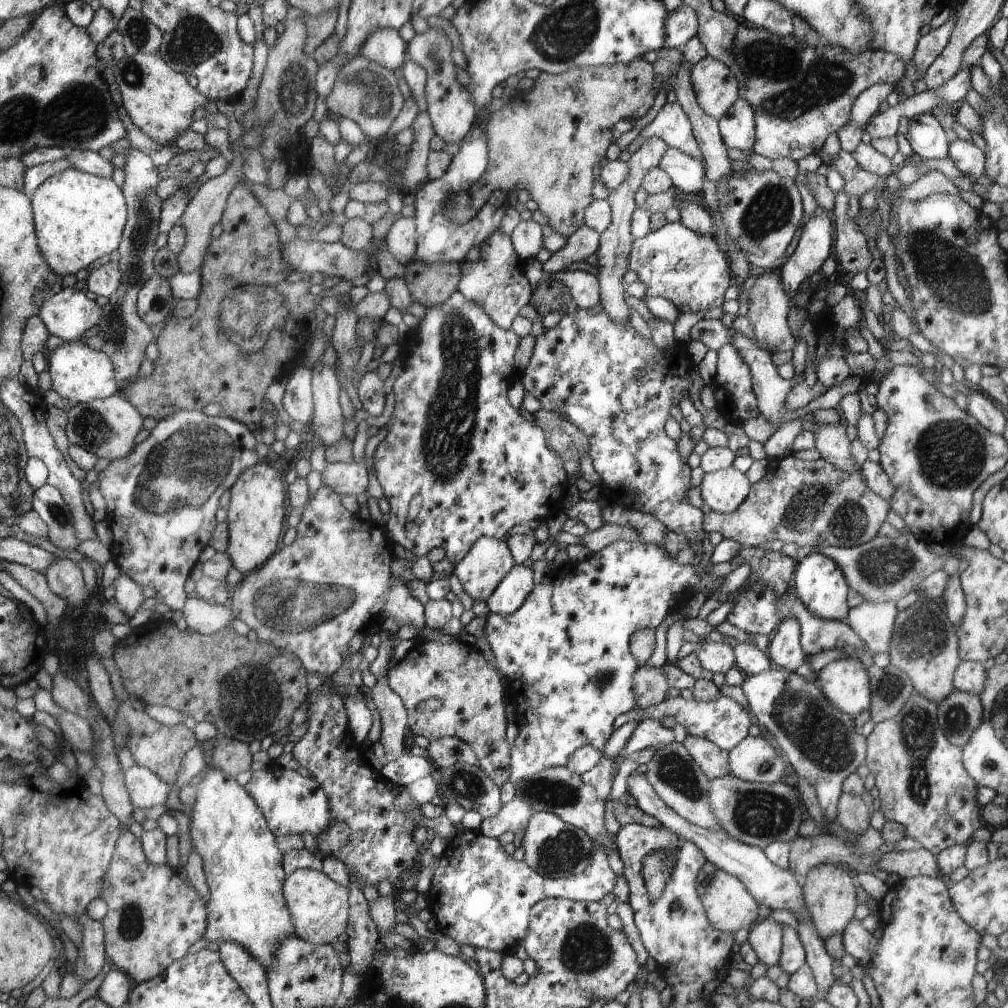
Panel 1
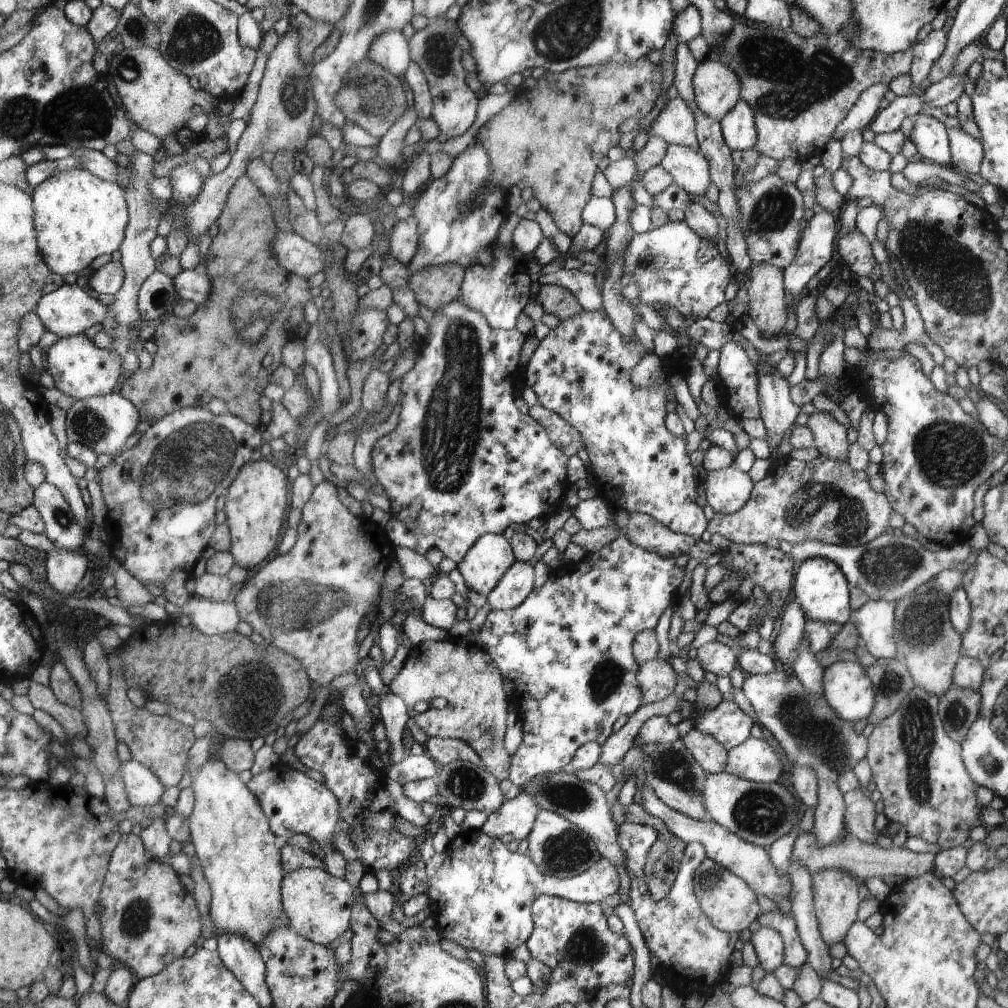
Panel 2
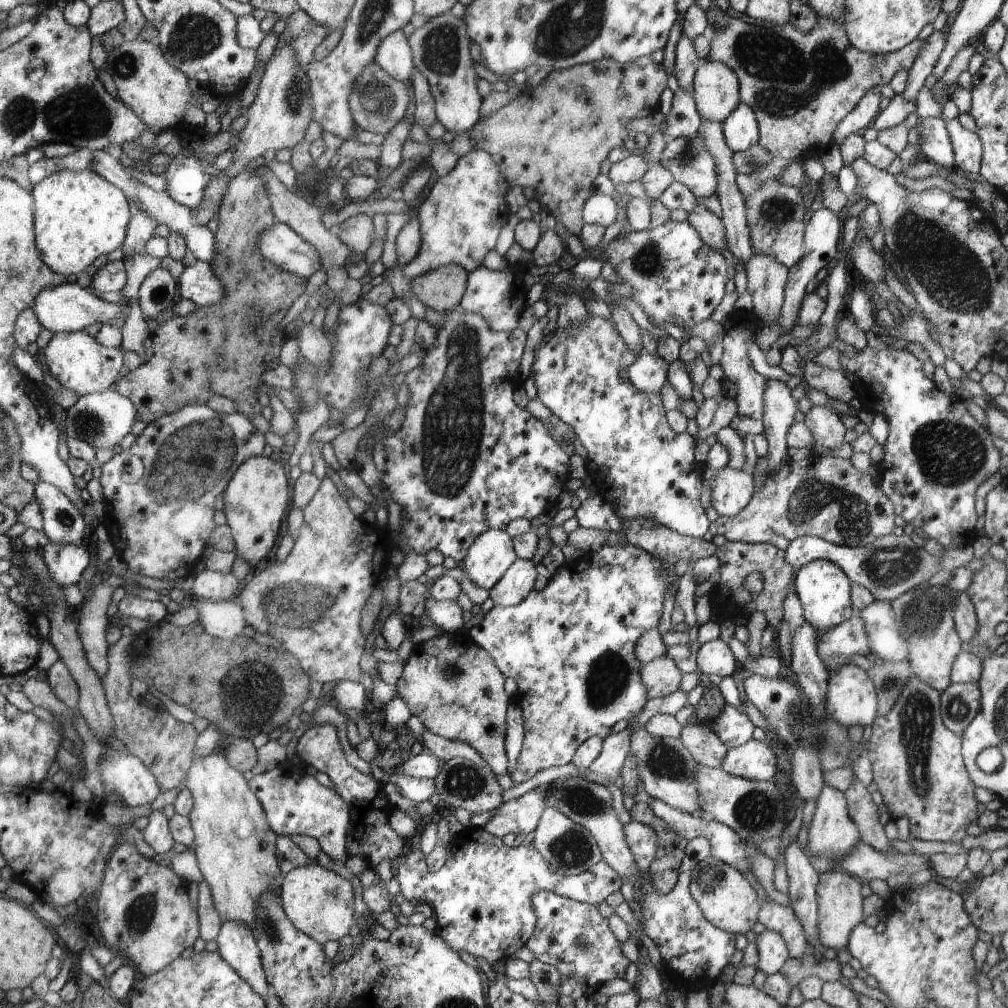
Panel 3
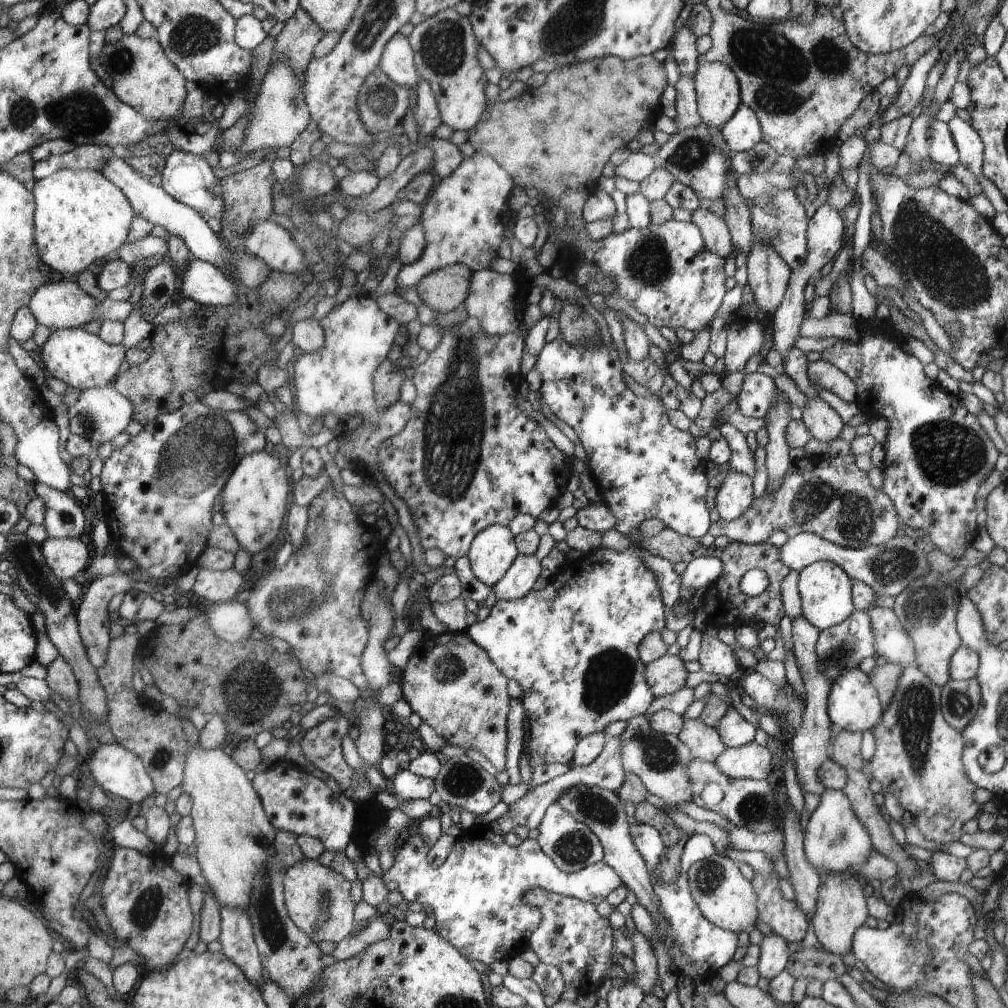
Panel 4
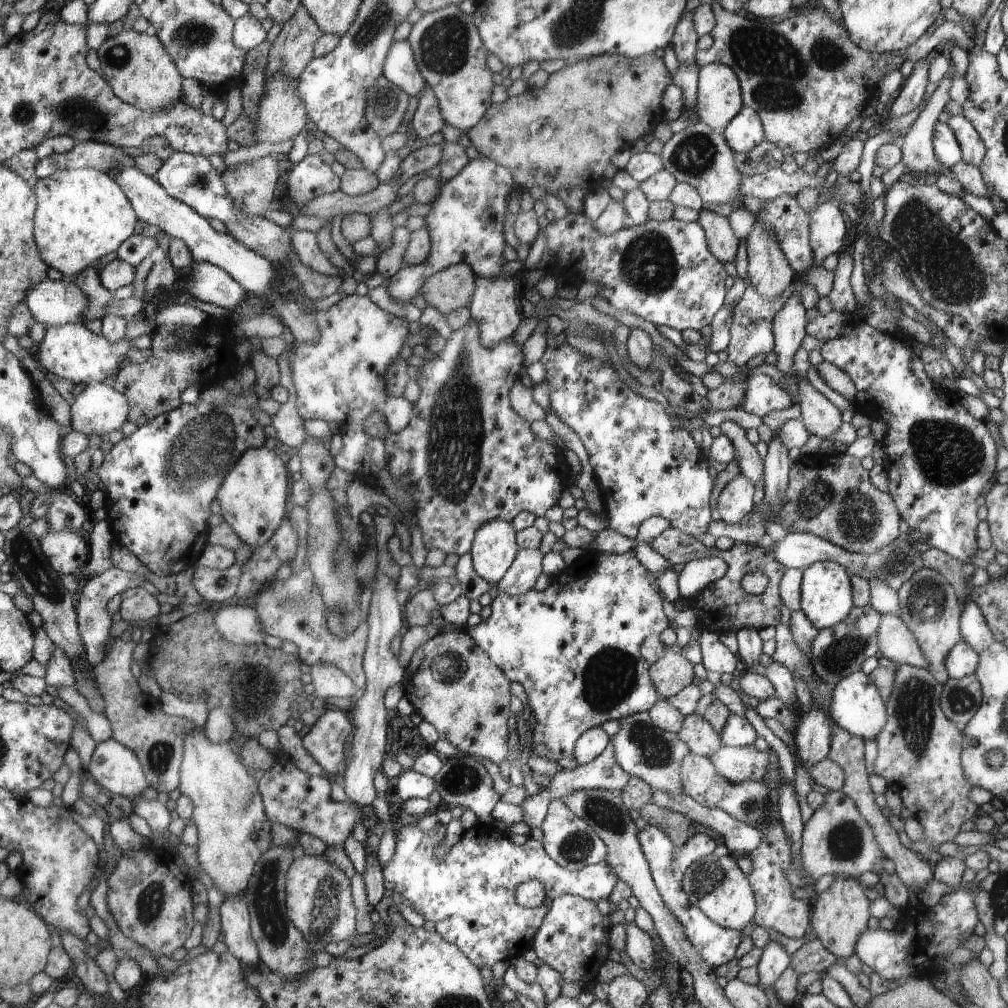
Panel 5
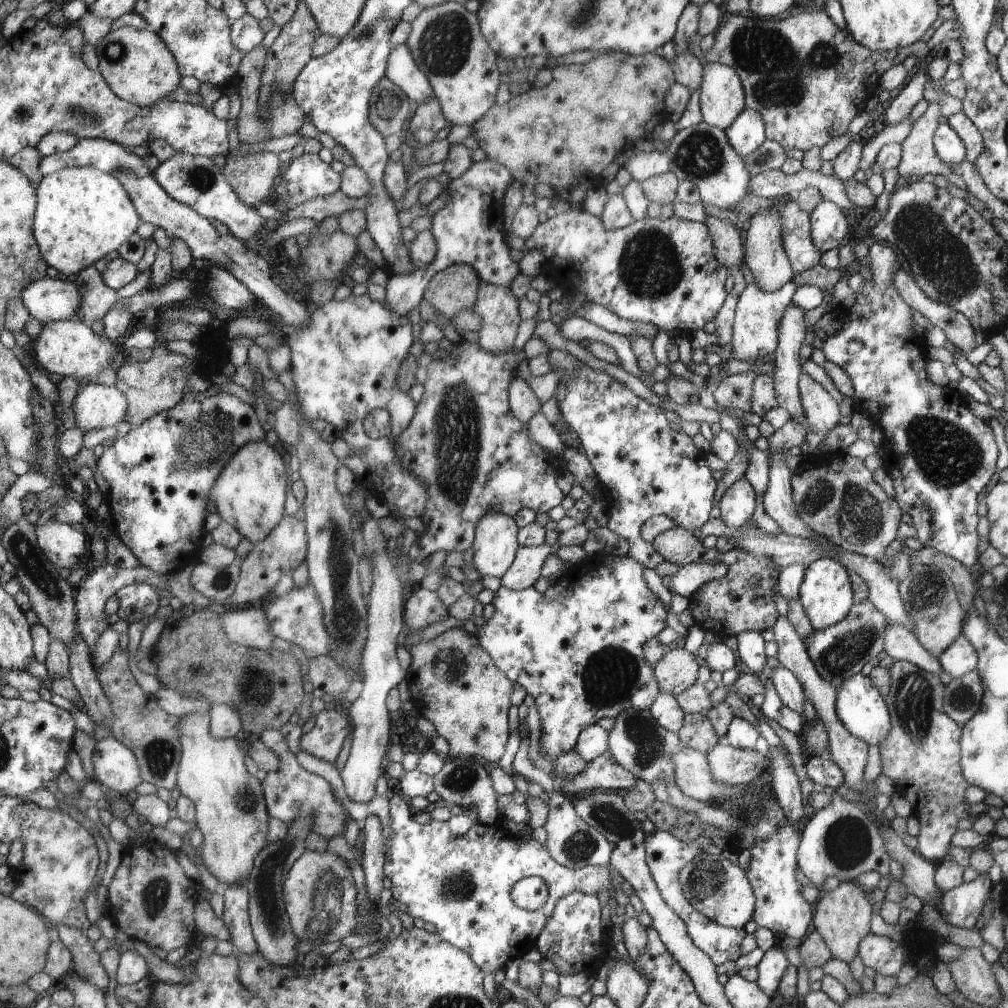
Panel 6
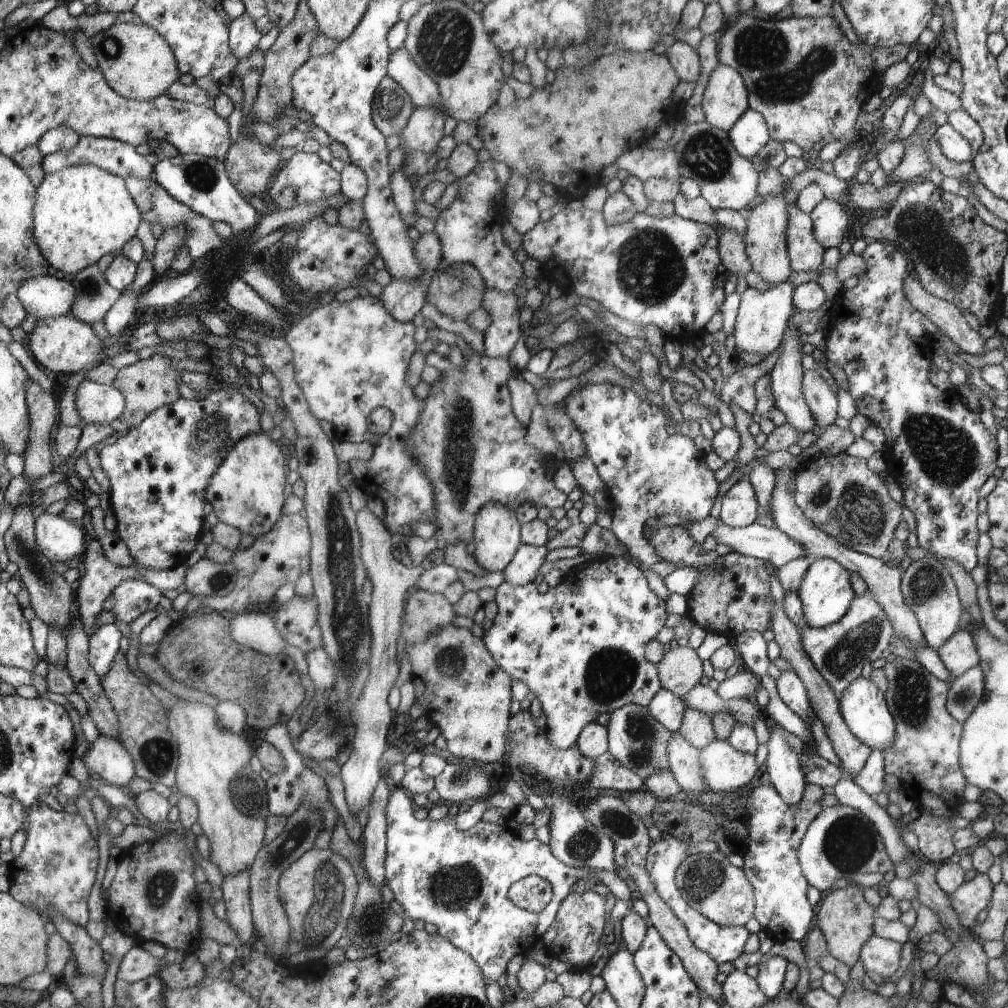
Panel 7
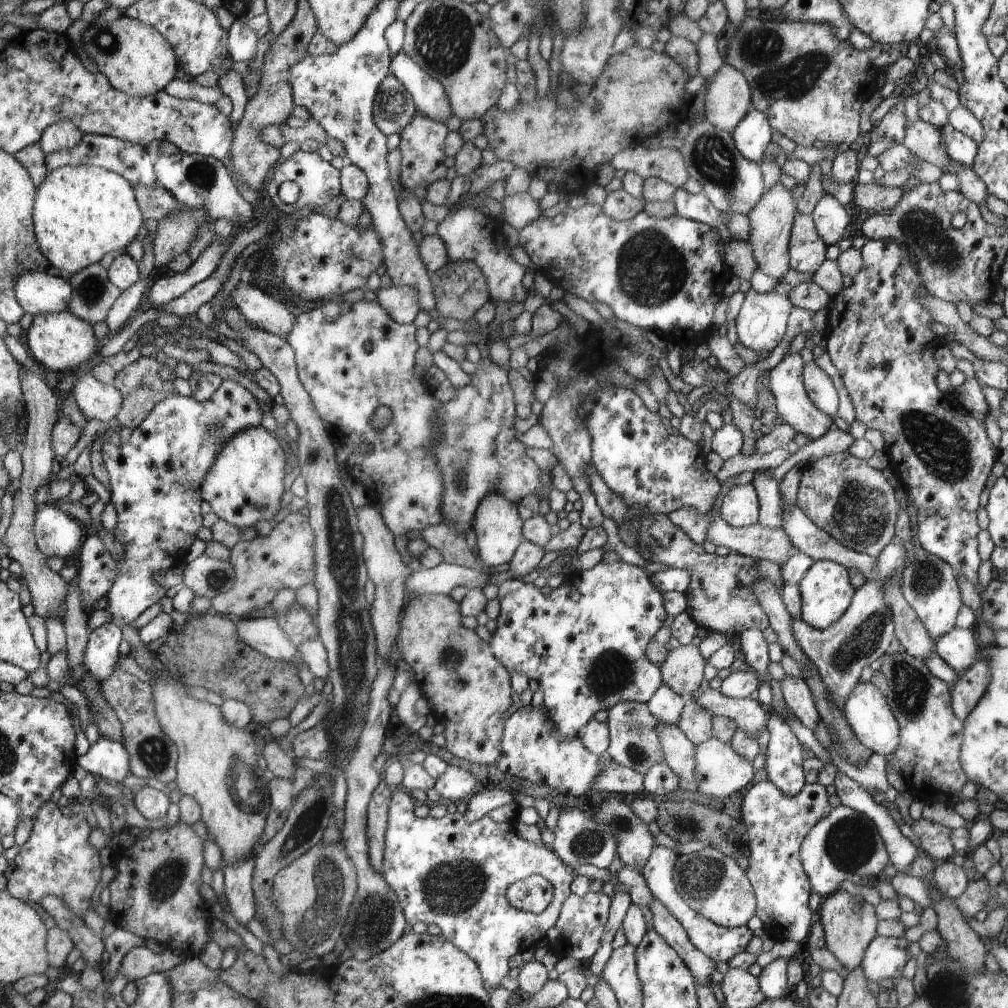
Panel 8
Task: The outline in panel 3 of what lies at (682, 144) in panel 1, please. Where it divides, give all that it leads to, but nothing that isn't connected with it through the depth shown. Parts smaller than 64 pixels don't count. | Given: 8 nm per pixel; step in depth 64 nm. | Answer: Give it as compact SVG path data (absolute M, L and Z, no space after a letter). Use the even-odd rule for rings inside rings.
M679 88L673 94L670 113L665 116L666 127L660 132L664 133L668 140L693 139L699 131L702 119L692 93Z

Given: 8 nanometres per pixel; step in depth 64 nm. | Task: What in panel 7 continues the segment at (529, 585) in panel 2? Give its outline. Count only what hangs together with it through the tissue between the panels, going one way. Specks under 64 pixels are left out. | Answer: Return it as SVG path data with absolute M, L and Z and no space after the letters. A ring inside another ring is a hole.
M522 543L510 564L503 570L504 580L515 587L523 587L538 576L538 569L544 564L549 548L535 547Z

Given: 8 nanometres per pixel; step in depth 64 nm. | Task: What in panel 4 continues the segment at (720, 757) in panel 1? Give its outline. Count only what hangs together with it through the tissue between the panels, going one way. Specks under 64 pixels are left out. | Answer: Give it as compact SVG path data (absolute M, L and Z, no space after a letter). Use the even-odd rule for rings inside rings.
M698 718L683 722L682 730L677 736L688 745L694 758L707 763L714 763L727 747L721 741L718 731Z

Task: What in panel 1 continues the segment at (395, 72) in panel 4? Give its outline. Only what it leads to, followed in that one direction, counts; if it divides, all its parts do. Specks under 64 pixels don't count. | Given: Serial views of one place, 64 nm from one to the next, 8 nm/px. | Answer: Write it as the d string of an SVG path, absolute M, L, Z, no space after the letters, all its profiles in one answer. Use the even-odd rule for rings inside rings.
M386 27L376 29L368 35L366 42L360 47L360 56L377 62L389 69L396 70L408 60L407 41L400 34L400 28Z

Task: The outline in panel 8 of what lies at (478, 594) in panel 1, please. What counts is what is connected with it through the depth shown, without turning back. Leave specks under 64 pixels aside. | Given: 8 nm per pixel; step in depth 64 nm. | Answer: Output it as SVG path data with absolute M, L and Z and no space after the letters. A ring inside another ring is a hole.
M489 493L479 504L474 516L474 532L477 543L474 548L476 558L480 558L488 568L500 570L508 566L520 543L525 540L523 537L522 518L518 516L516 503L506 500L503 496Z

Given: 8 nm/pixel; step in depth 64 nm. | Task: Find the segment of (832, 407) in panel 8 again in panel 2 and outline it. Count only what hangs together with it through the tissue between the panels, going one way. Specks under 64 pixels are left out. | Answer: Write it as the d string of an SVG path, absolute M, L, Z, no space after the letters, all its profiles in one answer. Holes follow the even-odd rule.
M826 411L810 415L806 425L813 434L813 446L827 459L834 459L840 463L847 462L847 454L851 442L847 439L847 428L838 423L833 415Z

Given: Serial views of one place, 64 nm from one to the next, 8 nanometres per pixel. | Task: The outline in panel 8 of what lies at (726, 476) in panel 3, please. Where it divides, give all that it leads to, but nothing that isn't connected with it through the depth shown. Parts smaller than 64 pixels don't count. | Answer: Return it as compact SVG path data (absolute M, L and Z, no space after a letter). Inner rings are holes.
M752 483L734 485L722 500L720 516L733 527L747 527L759 520L759 500Z

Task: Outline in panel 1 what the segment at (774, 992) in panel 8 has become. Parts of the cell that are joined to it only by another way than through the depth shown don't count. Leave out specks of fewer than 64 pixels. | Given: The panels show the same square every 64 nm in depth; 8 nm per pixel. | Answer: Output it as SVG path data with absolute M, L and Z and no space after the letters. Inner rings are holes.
M771 916L762 919L749 930L747 941L756 952L759 962L771 967L778 964L783 947L783 924Z

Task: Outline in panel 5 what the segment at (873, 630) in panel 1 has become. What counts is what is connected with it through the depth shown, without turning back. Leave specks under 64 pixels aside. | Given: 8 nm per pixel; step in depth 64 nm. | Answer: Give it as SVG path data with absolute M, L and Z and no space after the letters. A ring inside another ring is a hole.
M884 613L881 614L881 620L879 650L883 662L927 668L927 661L923 657L918 641L900 616Z

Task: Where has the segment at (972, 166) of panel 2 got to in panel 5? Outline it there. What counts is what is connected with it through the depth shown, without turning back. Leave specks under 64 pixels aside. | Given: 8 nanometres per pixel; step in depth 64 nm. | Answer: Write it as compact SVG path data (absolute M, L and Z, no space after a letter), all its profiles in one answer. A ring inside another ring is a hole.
M952 115L947 120L948 126L954 132L962 151L962 164L978 168L985 155L985 144L978 131L964 115Z

